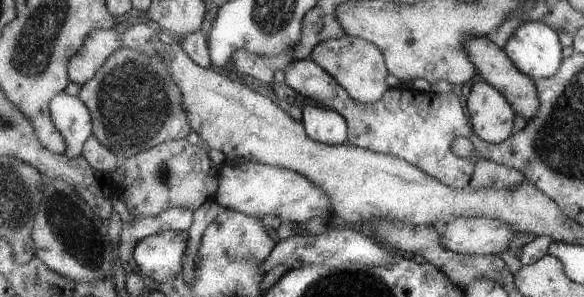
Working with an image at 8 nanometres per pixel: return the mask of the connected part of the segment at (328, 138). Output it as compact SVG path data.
M306 106L303 109L301 122L307 134L313 140L331 146L344 144L346 141L346 120L343 115L333 109L324 109L324 106Z

